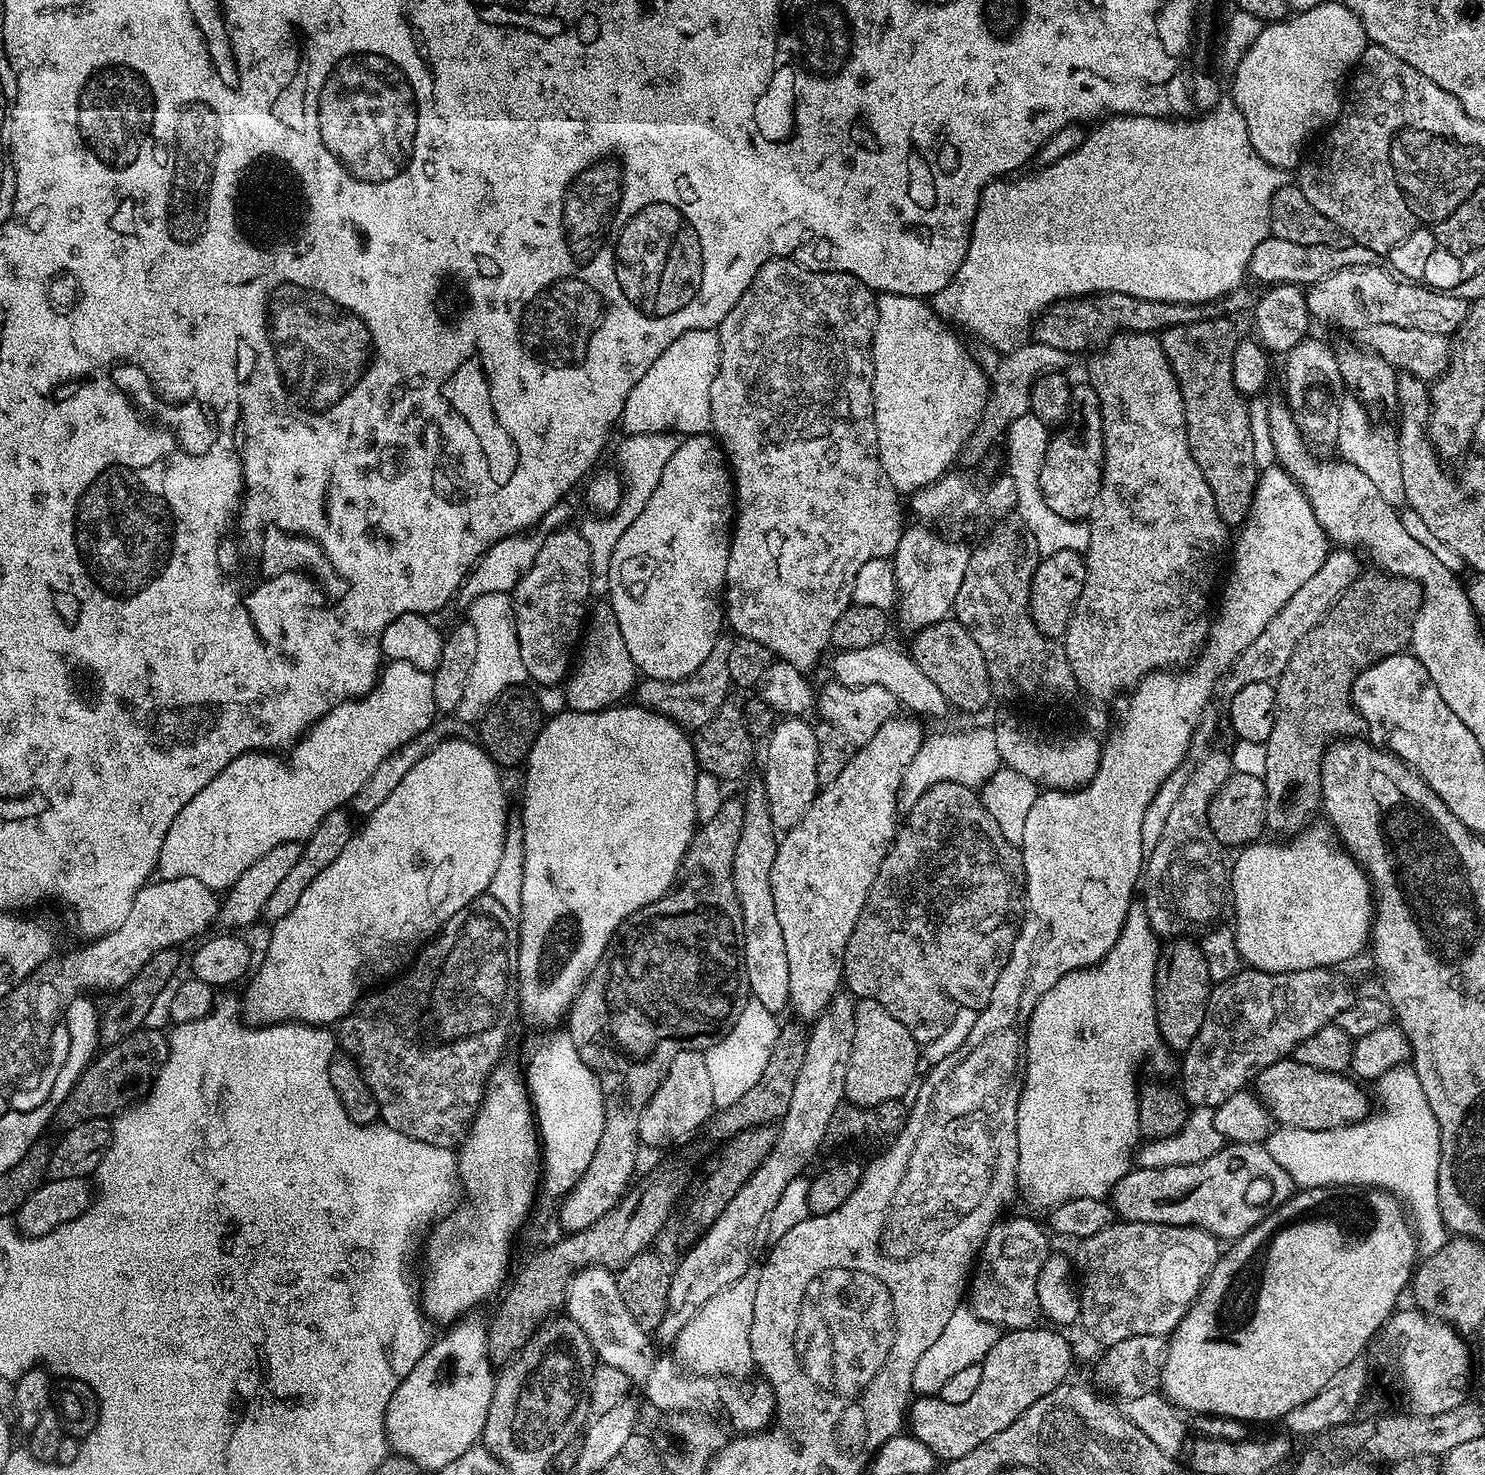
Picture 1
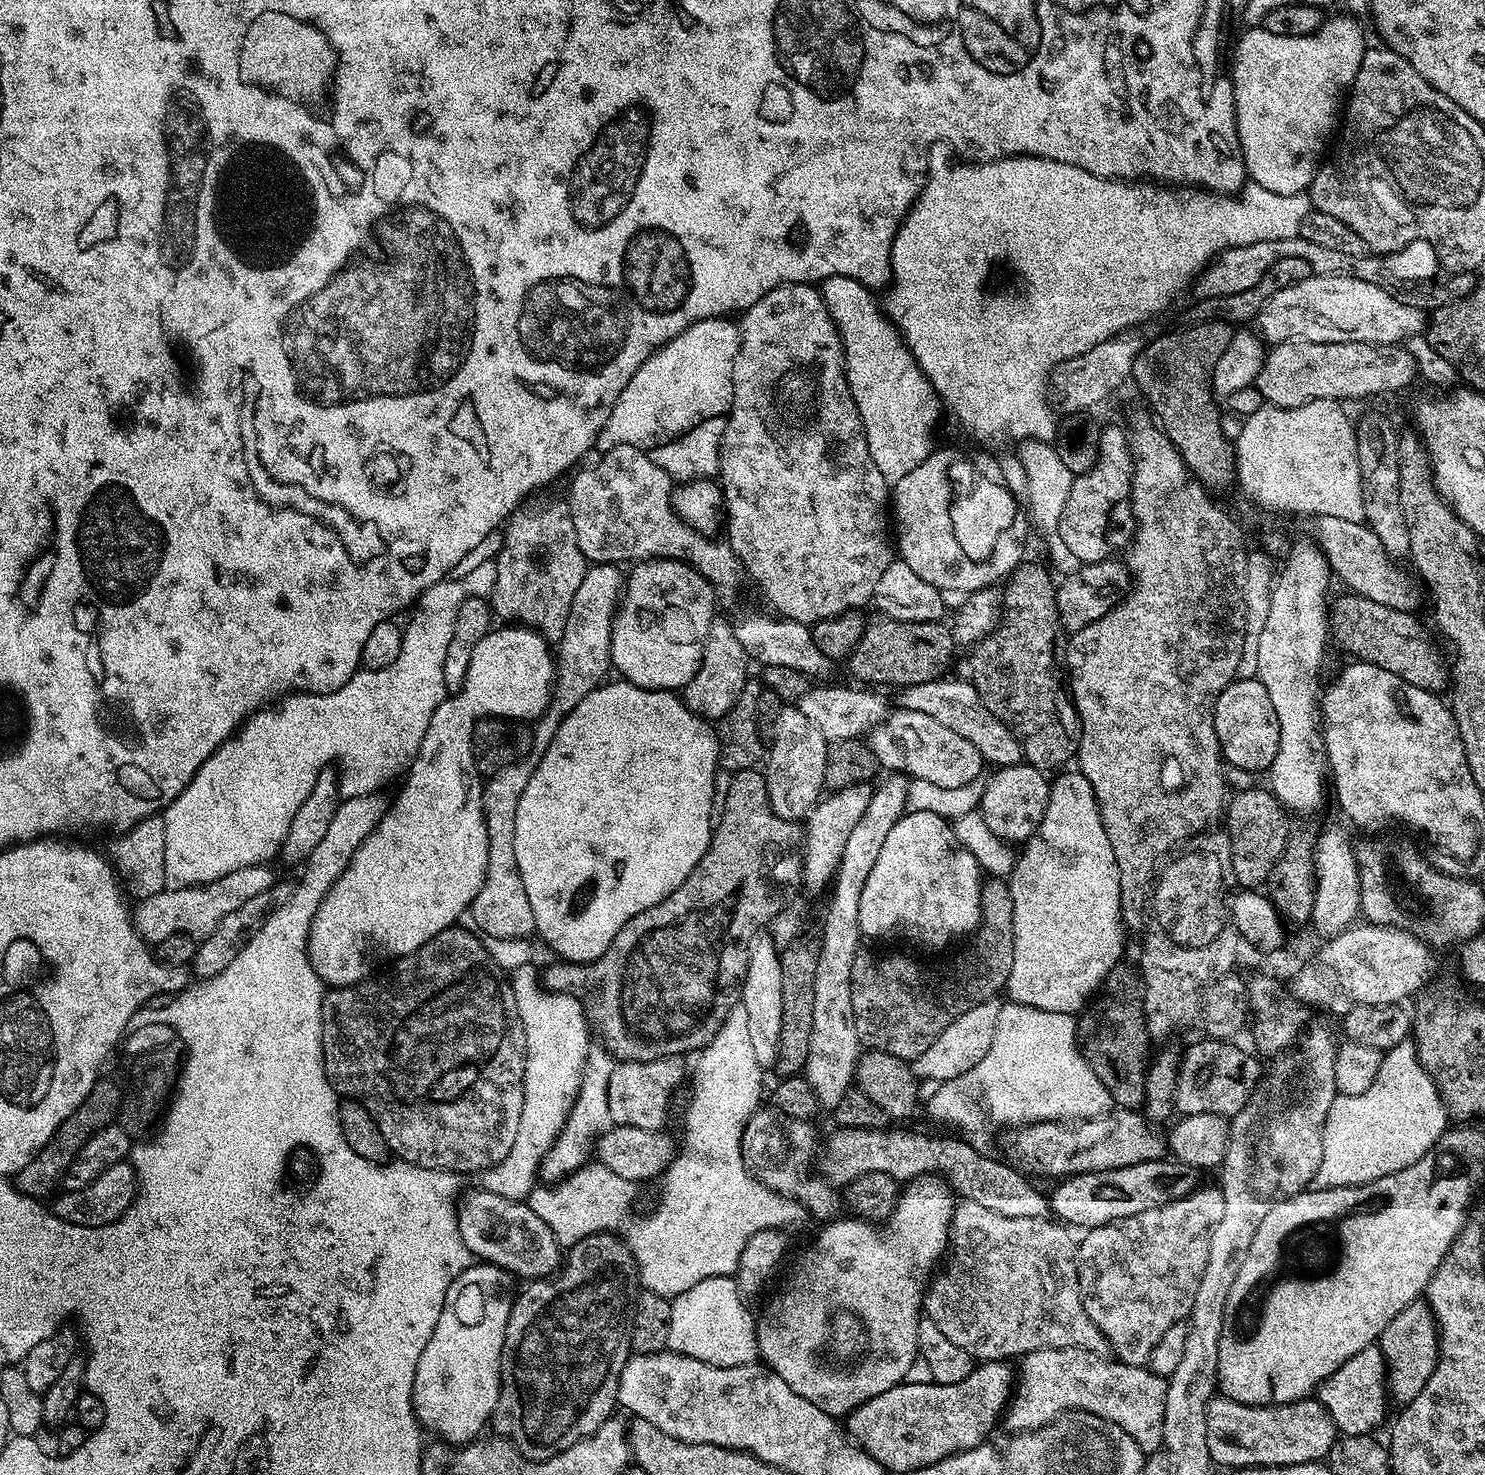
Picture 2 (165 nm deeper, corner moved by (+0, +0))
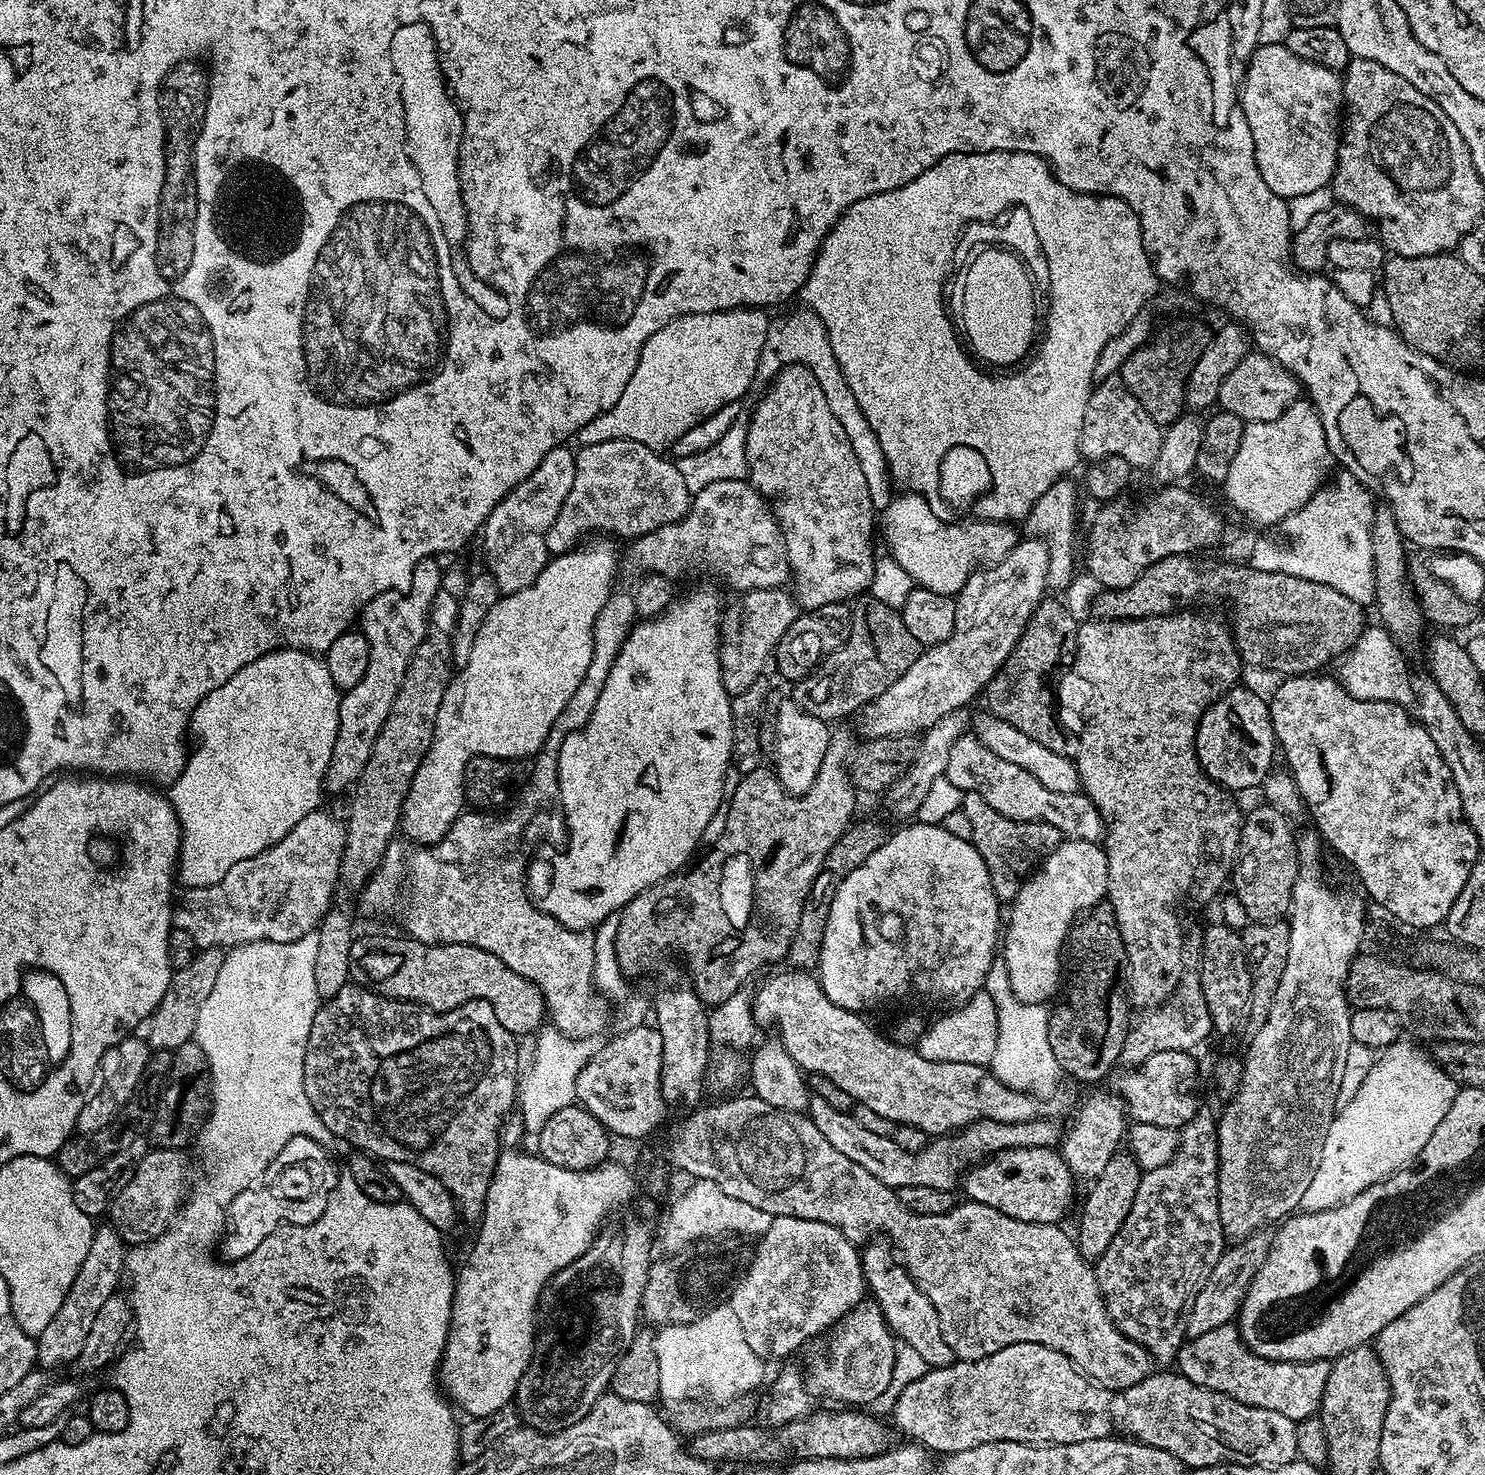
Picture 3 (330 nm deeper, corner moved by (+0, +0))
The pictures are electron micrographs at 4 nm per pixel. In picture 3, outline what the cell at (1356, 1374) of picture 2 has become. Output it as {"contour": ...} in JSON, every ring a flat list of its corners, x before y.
{"contour":[[1232,1322,1207,1331,1206,1334,1185,1339,1180,1345,1178,1357,1178,1371,1181,1376,1190,1378,1190,1382,1206,1386,1218,1394,1226,1394,1246,1406,1258,1406,1262,1410,1286,1414,1286,1418,1297,1422,1319,1413,1329,1367,1327,1360,1295,1364,1262,1358,1245,1346,1239,1327]]}

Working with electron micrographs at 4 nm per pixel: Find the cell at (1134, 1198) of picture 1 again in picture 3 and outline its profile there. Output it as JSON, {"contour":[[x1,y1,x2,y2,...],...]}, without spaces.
{"contour":[[1007,1148,972,1165,962,1177,964,1196,982,1206,994,1206,1018,1222,1060,1224,1072,1204,1074,1177,1056,1148]]}

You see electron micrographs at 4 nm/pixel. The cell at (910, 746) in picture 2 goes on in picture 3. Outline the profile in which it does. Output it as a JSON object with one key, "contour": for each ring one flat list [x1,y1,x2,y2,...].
{"contour":[[975,735,960,736,954,746,950,746,944,776,951,784,958,786,961,793,976,792,986,798,998,814,1011,820,1041,820,1057,828,1061,837,1096,842,1106,831,1104,819,1090,797,1083,794,1054,794,1054,790,1046,790,1034,774,1022,770,1022,766,1014,766,1014,762,1006,762,1006,758,998,758,998,754,994,754,994,750,986,747]]}

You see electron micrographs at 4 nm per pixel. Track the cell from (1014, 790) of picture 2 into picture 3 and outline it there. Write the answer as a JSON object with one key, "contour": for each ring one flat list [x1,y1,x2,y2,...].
{"contour":[[976,792,963,793,962,809,971,823,972,845,976,847,978,854,982,854,986,870,990,870,994,894,1001,902,1011,902,1040,861,1060,845,1062,837,1059,830,1041,820,1006,818]]}

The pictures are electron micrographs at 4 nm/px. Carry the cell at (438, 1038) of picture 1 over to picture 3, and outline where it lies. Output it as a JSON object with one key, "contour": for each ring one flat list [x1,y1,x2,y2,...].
{"contour":[[349,982,333,997,325,999,314,1014,304,1055,304,1089,306,1098,310,1098,310,1106,314,1106,318,1118,322,1118,333,1137,336,1135,340,1140,349,1140,353,1149,363,1150,381,1161,410,1162,434,1174,456,1199,459,1215,463,1219,465,1216,466,1219,476,1222,484,1214,484,1199,490,1190,492,1175,496,1172,496,1163,502,1151,502,1129,511,1117,508,1115,514,1112,518,1104,518,1081,522,1076,520,1049,517,1037,513,1036,510,1030,506,1030,502,1022,498,1022,494,1006,490,1006,490,1002,485,1000,471,1000,449,1012,431,1012,423,1004,392,1000,380,992,373,992,365,985]]}

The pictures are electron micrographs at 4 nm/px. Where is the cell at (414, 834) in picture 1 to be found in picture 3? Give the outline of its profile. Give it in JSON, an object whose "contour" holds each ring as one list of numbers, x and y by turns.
{"contour":[[592,538,573,548,571,552,563,552,561,556,552,556,542,570,542,574,538,574,538,578,534,578,534,582,530,586,526,586,526,590,518,590,517,592,501,595,497,604,490,609,490,614,486,614,482,626,478,626,478,638,474,638,474,647,470,650,470,658,466,658,466,666,459,668,453,675,445,694,442,696,437,720,434,722,432,744,422,758,421,765,418,766,417,773,414,774,413,781,410,782,409,792,406,794,399,827,410,839,416,840,412,842,420,846,437,844,450,830,452,823,459,818,464,795,463,772,466,770,466,764,472,756,488,755,493,756,497,760,520,762,525,759,523,756,528,756,527,758,535,757,536,753,539,752,542,745,546,742,546,738,550,734,550,726,554,726,557,718,564,713,566,702,570,702,570,698,574,695,574,690,578,690,578,686,582,683,582,678,586,678,586,670,590,667,590,660,594,654,594,624,602,610,602,606,606,606,606,602,612,597,614,591,612,583,616,580,616,548,611,543,615,544,608,538]]}

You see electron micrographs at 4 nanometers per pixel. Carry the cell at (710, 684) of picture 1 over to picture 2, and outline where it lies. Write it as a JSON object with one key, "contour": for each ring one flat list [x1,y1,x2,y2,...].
{"contour":[[723,618,713,620,710,634,704,643,702,662,698,666,698,674,682,689,684,705,697,716,704,717,709,722,723,720,725,714,738,702,744,684,750,678,750,661,742,642,738,642,735,627,727,624]]}

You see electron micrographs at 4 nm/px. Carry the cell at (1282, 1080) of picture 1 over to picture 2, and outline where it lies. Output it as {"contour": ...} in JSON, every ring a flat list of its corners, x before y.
{"contour":[[1201,1038,1197,1044,1183,1049,1178,1070,1178,1090,1176,1091,1177,1113,1218,1114,1230,1118,1250,1098,1262,1075,1262,1064,1255,1060,1255,1055,1247,1056,1247,1051,1241,1050,1227,1040]]}

